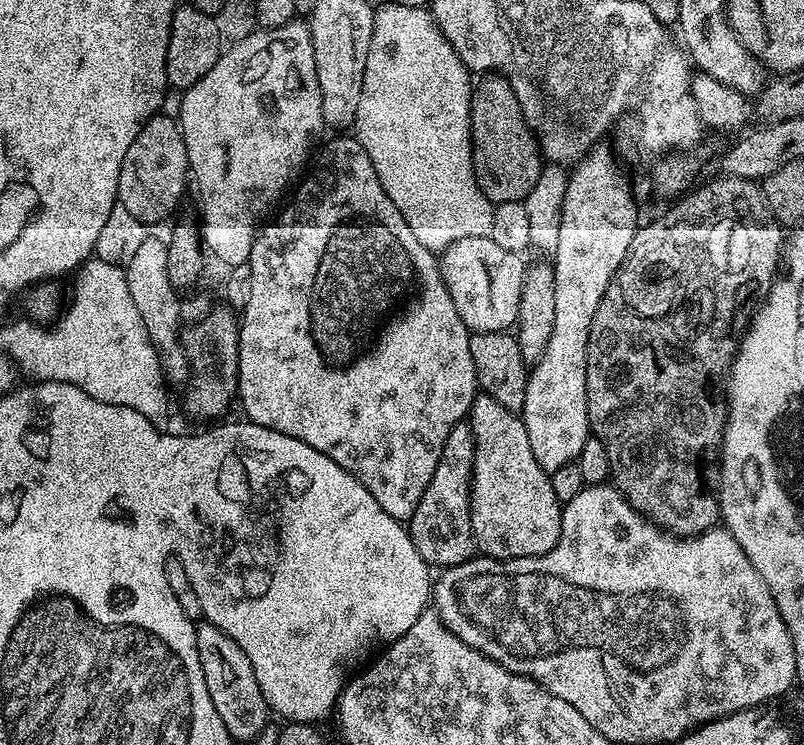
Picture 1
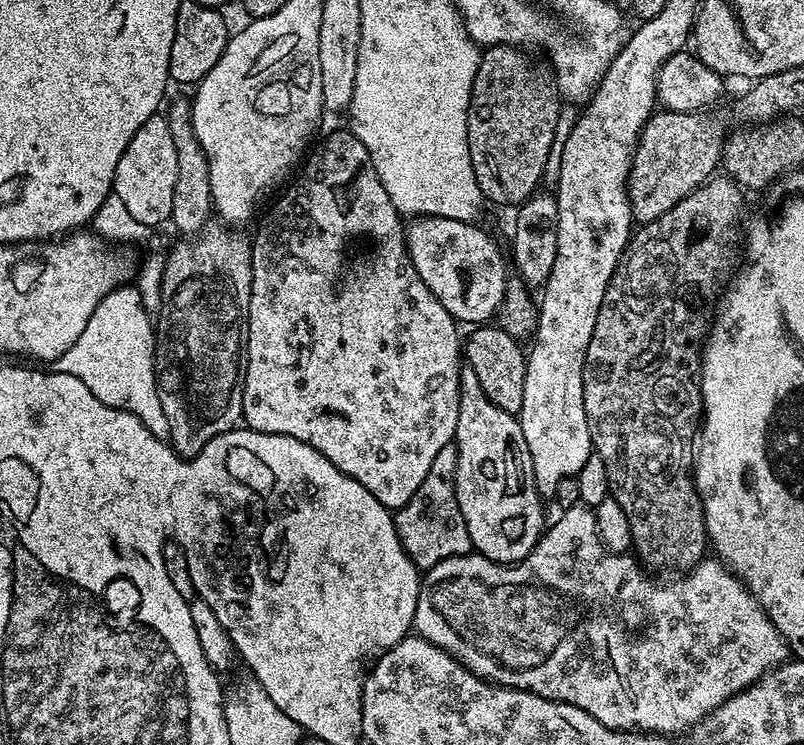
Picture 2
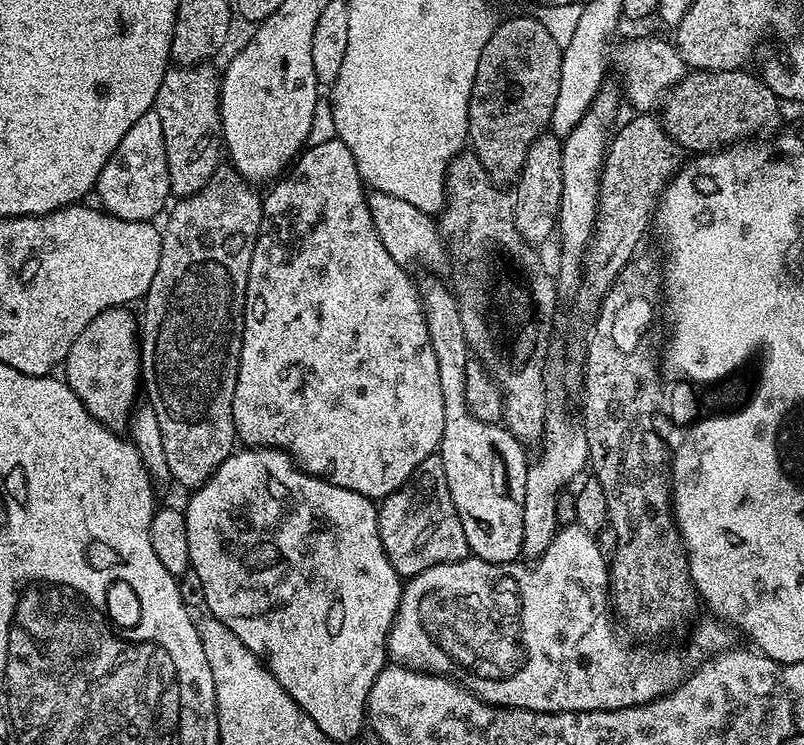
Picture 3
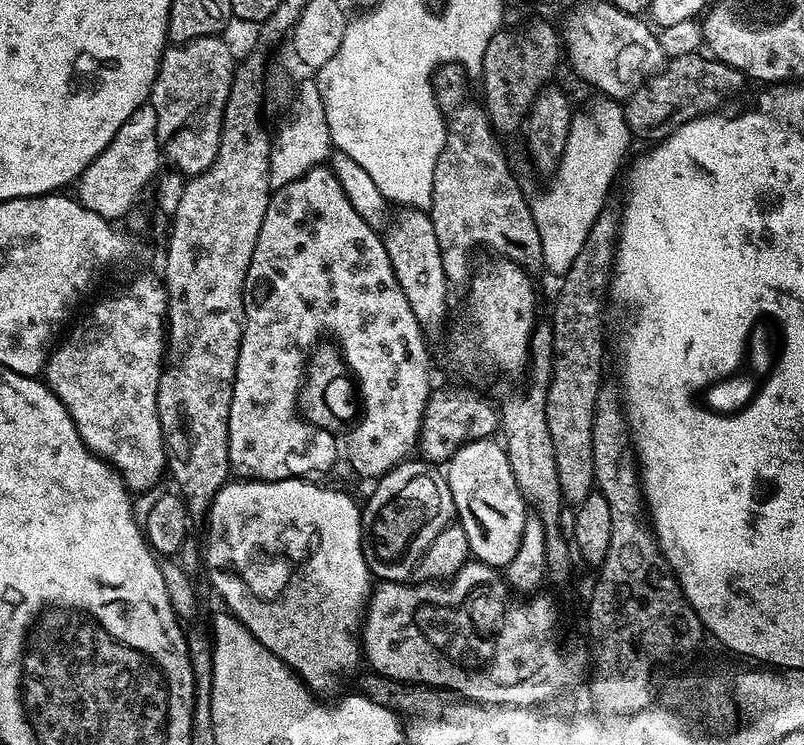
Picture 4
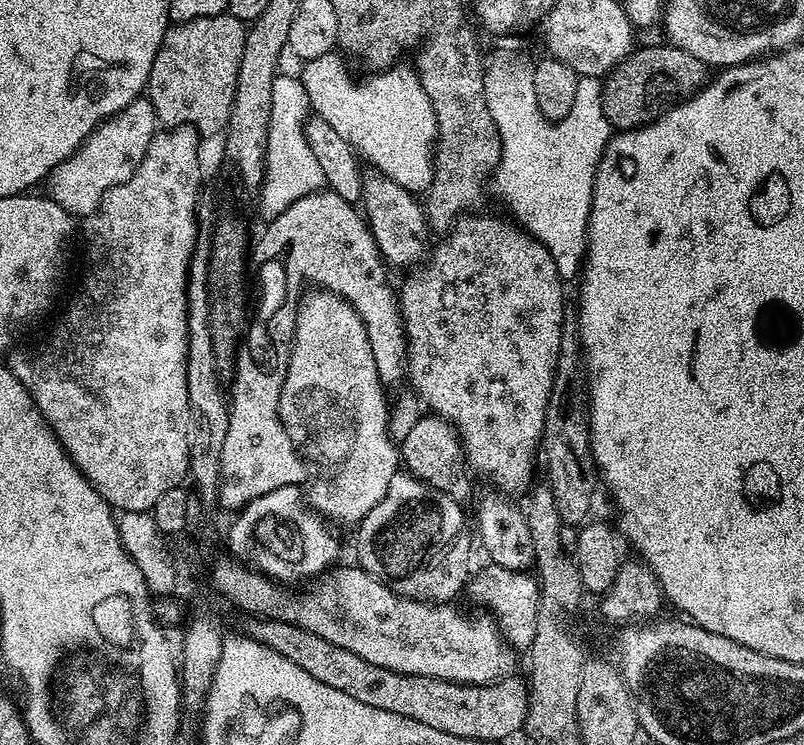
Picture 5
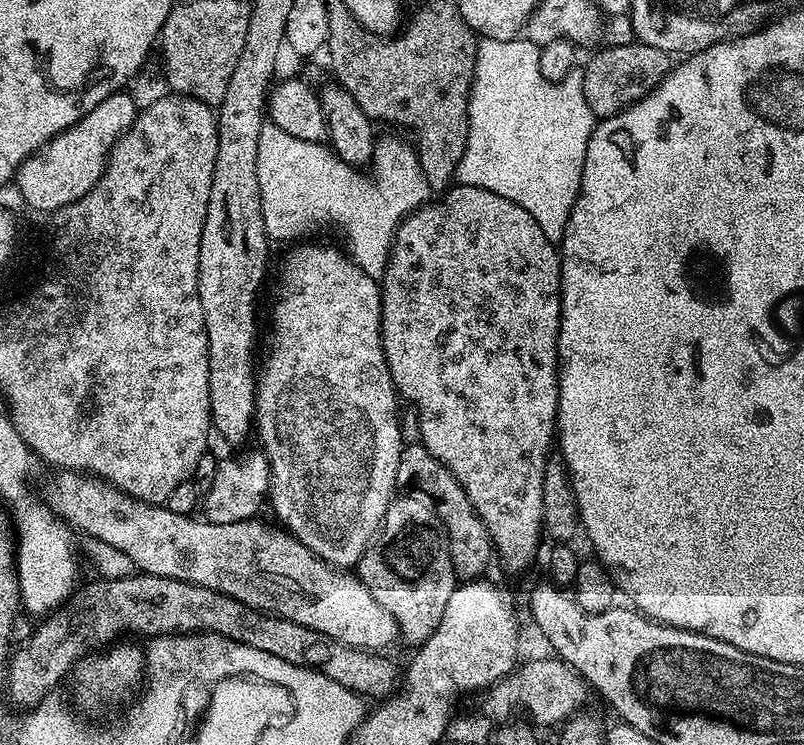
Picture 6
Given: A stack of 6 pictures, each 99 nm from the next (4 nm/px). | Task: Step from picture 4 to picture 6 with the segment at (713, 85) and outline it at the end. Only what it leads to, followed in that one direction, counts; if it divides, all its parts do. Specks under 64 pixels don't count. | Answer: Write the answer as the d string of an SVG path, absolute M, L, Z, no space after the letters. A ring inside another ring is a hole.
M635 42L628 45L604 46L601 49L601 52L590 57L588 65L583 65L582 68L582 90L586 94L586 106L590 106L592 115L597 118L613 116L623 108L637 104L647 92L653 92L664 81L674 64L669 53L649 44Z

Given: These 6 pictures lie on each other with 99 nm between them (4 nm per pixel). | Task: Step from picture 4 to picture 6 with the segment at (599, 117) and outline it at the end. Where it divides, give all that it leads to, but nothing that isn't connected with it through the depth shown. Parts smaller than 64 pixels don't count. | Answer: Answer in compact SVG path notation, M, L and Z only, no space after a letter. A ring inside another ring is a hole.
M526 38L515 40L481 39L476 45L476 65L472 75L472 89L468 92L468 120L484 120L484 184L488 184L486 190L494 190L494 194L502 194L502 198L510 198L510 202L518 202L518 206L522 206L526 210L526 214L532 215L534 222L538 222L538 226L542 226L544 233L553 242L556 242L563 236L564 227L568 225L574 202L580 196L586 150L592 137L592 130L596 127L598 120L592 115L590 106L586 106L586 94L582 90L583 71L574 70L570 74L566 74L566 78L553 82L542 78L542 70L538 66L539 57L540 48Z

